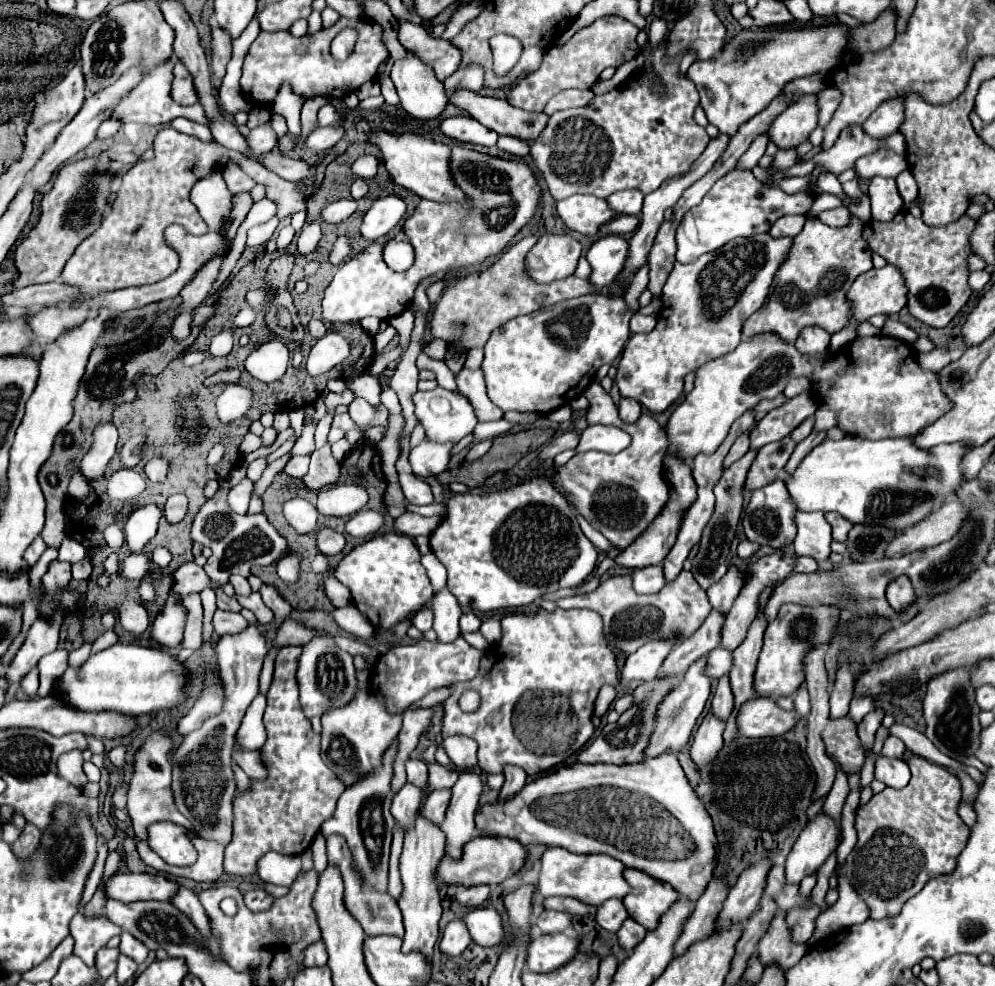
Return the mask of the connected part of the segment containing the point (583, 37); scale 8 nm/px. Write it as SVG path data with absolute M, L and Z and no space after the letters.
M604 16L592 22L590 26L580 28L566 44L552 46L544 52L542 64L536 72L526 74L524 78L516 80L510 86L510 92L506 94L506 102L514 108L526 110L526 112L542 112L544 106L552 96L556 96L562 90L578 88L578 90L590 90L594 82L600 78L602 70L606 68L618 68L632 58L638 56L640 46L636 44L638 28L618 16Z

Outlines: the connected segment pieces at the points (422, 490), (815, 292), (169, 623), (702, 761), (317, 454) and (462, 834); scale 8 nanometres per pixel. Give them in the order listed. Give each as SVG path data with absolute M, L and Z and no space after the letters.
M410 446L404 448L404 454L400 454L400 458L396 462L402 492L406 494L406 500L412 502L412 504L416 504L416 506L432 504L434 502L434 496L432 496L430 486L426 482L422 482L418 476L414 476L412 468L408 466L408 450L410 450Z
M854 214L842 228L826 226L818 218L806 218L804 230L794 238L786 260L774 276L764 306L744 324L744 336L776 332L786 342L794 342L808 326L820 326L828 334L842 330L852 320L848 288L860 274L872 268L872 250L862 232L864 222Z
M168 598L162 612L158 612L152 622L150 638L154 638L154 642L158 642L162 648L172 650L180 644L182 632L184 632L184 608L174 598Z
M708 714L700 728L694 734L694 742L690 746L690 758L696 764L696 768L708 770L716 764L718 760L718 752L722 748L722 732L724 732L724 722L720 722L718 718L714 718L712 714Z
M324 446L324 448L312 452L312 466L302 480L308 490L316 492L320 488L334 484L338 480L338 476L340 476L340 464L332 456L330 446Z
M474 770L460 772L456 784L452 786L452 802L442 822L442 830L446 832L446 852L452 858L460 858L460 848L464 842L478 836L474 830L474 814L478 808L478 800L482 794L482 780Z

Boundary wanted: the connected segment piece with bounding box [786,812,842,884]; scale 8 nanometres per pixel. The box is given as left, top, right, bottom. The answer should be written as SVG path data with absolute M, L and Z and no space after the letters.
M820 812L814 820L810 820L786 858L788 882L800 884L804 876L816 872L838 848L840 834L842 830L838 822L826 812Z

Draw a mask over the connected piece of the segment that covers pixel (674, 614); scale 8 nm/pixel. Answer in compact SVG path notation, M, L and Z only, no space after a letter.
M682 570L674 582L664 586L664 590L650 596L634 594L630 576L612 576L606 582L602 582L594 592L562 598L556 604L558 608L564 608L564 610L588 608L598 612L604 620L606 642L626 656L652 640L682 642L684 638L692 636L696 628L702 626L704 618L712 610L706 592L694 582L692 572L686 572L686 570Z

